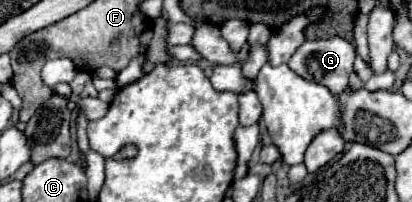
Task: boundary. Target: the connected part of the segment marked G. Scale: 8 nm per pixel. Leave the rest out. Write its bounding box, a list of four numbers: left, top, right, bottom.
[289,36,353,96]

